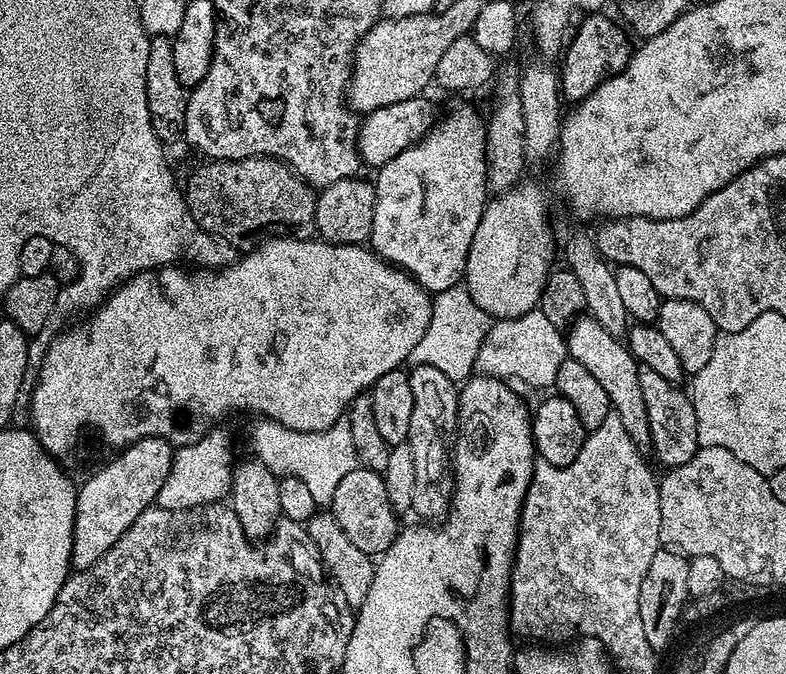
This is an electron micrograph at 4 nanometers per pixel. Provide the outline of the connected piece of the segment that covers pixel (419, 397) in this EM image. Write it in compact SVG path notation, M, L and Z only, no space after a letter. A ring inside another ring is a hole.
M425 364L413 365L409 371L410 386L414 393L414 414L410 416L410 434L406 443L414 457L413 513L422 520L441 519L446 512L446 499L450 486L446 484L448 476L448 433L456 425L459 408L459 389L457 383L447 378L442 370ZM424 500L432 500L432 512L424 508Z

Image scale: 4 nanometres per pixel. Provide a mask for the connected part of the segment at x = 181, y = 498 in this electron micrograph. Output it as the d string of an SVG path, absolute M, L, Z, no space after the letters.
M217 426L198 438L198 442L182 444L175 449L172 469L162 484L162 490L158 490L155 507L171 512L187 512L205 504L223 501L231 493L234 471L232 440L222 429L223 427Z

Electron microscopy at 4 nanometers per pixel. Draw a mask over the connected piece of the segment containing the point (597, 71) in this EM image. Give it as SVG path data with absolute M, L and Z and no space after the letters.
M585 15L575 25L574 35L562 56L564 69L560 68L558 72L565 101L579 102L586 99L610 74L621 72L633 54L633 45L628 45L629 33L619 23L616 25L610 17L604 15Z

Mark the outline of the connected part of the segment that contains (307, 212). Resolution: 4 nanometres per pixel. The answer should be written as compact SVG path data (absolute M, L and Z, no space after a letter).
M251 156L250 158L242 158L241 160L208 160L204 162L201 168L196 168L192 172L192 177L188 180L188 189L183 189L182 195L188 201L188 213L194 218L194 222L204 232L210 233L211 236L218 240L225 240L231 247L237 250L248 250L253 247L254 240L251 236L256 236L259 232L268 232L264 234L275 234L277 236L293 236L299 240L310 240L317 235L316 230L316 197L317 189L313 188L299 176L295 170L285 164L283 160L276 159L275 156Z

